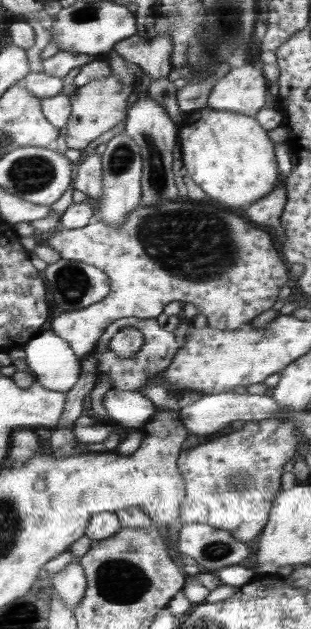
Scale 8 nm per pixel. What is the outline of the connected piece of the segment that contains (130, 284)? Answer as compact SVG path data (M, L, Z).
M170 202L164 206L156 206L156 208L148 208L148 206L142 206L142 210L134 210L129 214L129 220L125 222L124 226L120 228L114 228L112 226L106 226L104 222L98 222L92 220L87 226L83 228L76 228L64 231L54 231L41 239L44 244L50 245L56 252L60 252L60 258L64 260L74 260L78 262L84 262L84 264L92 264L96 268L100 268L104 274L110 279L111 289L105 297L104 301L97 302L96 304L91 304L82 310L73 311L62 311L61 314L52 320L52 331L60 336L64 341L68 342L71 349L75 352L75 355L82 359L90 350L93 350L98 343L98 340L104 334L105 329L118 318L126 318L129 316L136 316L136 318L156 318L160 317L163 313L164 307L169 302L181 302L183 304L193 304L200 314L206 316L207 324L210 327L218 328L218 330L235 330L238 327L245 325L250 322L252 318L256 318L262 312L266 312L268 308L272 308L272 304L276 302L276 296L278 292L282 290L282 286L288 282L288 272L286 272L286 266L282 262L282 258L278 256L276 248L272 252L272 240L270 240L270 234L266 234L264 230L256 230L254 226L250 226L244 218L232 214L232 212L226 212L226 210L220 210L216 206L208 206L202 202Z

